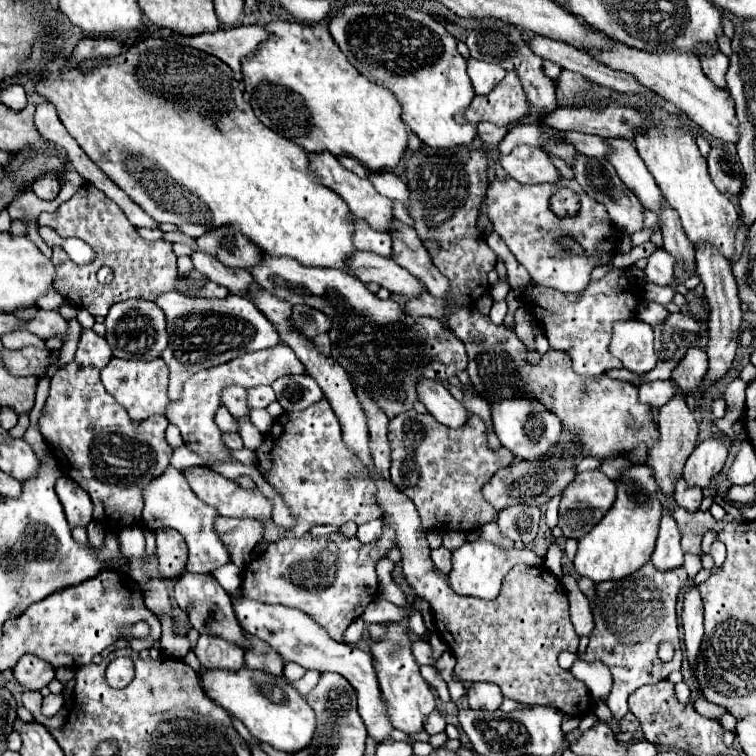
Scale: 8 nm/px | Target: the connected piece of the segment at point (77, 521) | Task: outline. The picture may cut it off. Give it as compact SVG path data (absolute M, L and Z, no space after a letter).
M60 477L56 481L56 493L60 497L70 527L76 525L86 527L92 521L92 501L88 499L88 493L80 485L76 485L72 479Z

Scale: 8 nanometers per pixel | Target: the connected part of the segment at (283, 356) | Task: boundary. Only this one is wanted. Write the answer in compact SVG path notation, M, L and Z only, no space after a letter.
M278 343L276 347L270 347L270 349L264 349L264 351L244 353L240 357L224 363L224 365L216 365L216 367L210 367L210 369L204 369L204 371L198 371L196 375L192 375L184 385L182 401L172 401L166 409L166 417L168 417L170 423L174 423L182 431L184 445L188 445L188 449L198 453L202 459L206 459L206 461L230 459L228 449L226 449L226 445L222 443L222 437L220 437L222 433L214 423L214 413L222 405L218 393L226 385L242 385L242 387L270 385L278 377L298 375L298 373L306 373L304 365L296 359L296 353L284 343Z

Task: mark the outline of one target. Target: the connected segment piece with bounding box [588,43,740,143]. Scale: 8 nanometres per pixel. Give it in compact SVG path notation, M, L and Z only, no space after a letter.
M620 43L616 51L588 51L592 59L600 59L606 67L612 67L616 71L624 71L638 79L640 85L652 89L666 101L674 103L688 119L692 119L696 125L700 125L706 133L712 137L718 137L728 143L736 143L740 139L738 133L738 123L736 123L736 111L732 107L732 95L728 95L728 89L716 87L702 71L700 59L688 53L646 53L634 47L628 47Z

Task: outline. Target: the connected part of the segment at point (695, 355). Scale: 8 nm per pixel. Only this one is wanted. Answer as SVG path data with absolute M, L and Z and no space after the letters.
M692 347L692 351L688 351L688 355L684 355L684 359L676 365L676 371L672 371L672 379L680 389L688 391L692 397L700 397L698 385L704 379L706 369L706 351L700 351L700 347Z

